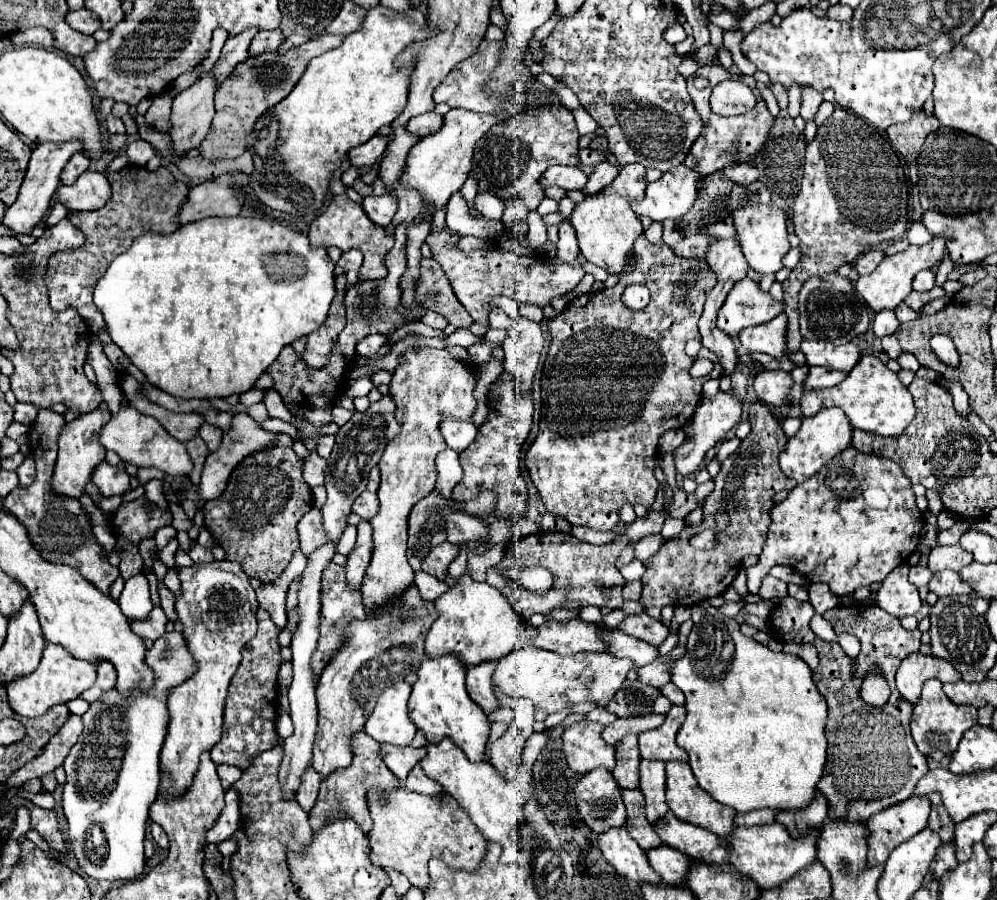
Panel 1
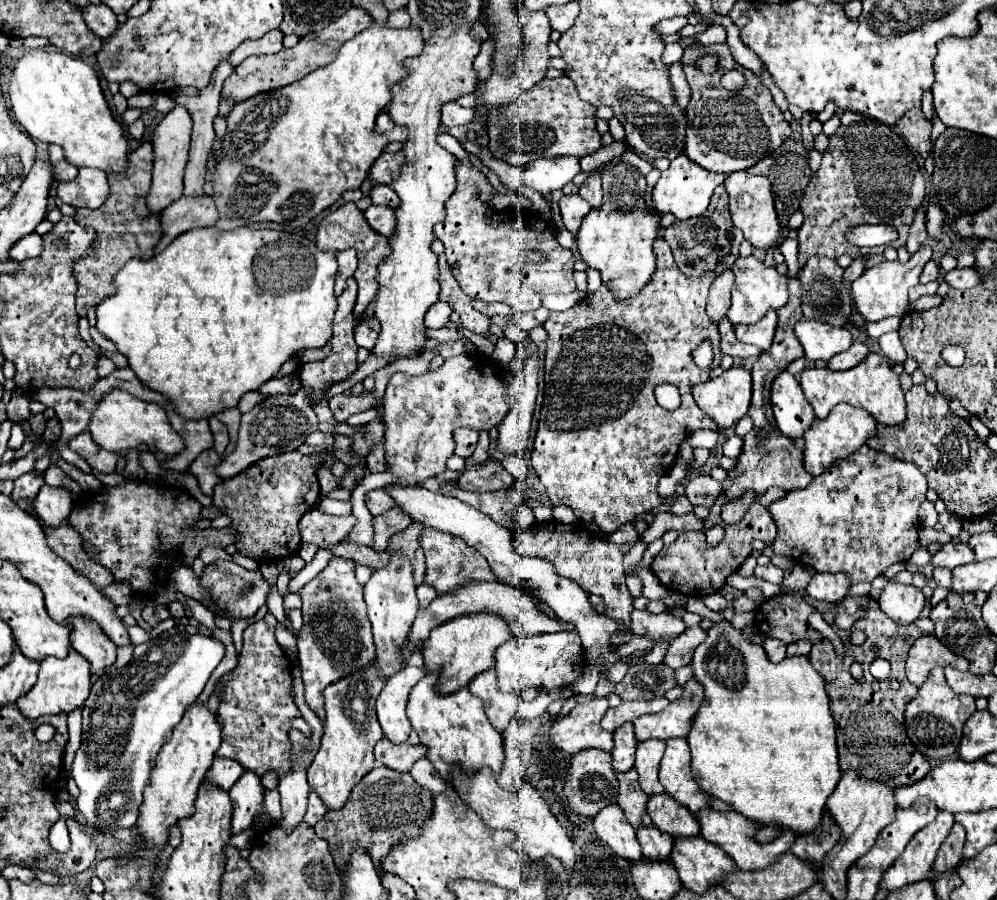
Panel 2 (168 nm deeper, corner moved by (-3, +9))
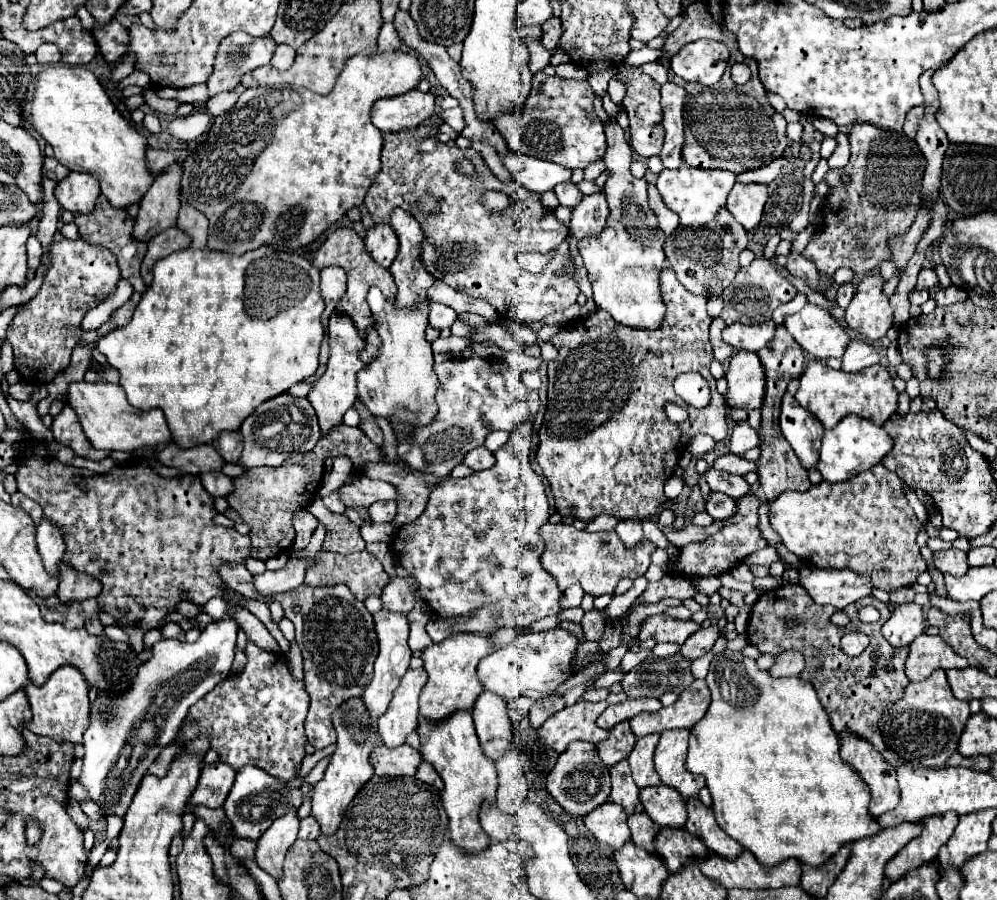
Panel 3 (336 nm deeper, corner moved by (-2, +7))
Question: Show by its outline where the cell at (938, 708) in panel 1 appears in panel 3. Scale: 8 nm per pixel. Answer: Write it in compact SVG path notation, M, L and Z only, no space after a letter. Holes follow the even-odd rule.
M937 669L925 681L909 683L905 689L905 697L883 713L879 727L889 749L899 753L909 765L945 767L947 759L957 751L959 735L963 733L969 715L969 703L955 699L945 671Z

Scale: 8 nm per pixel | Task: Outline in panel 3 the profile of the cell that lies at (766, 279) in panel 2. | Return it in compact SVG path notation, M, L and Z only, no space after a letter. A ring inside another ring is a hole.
M755 257L749 267L739 269L733 283L723 291L725 307L723 307L721 319L725 323L755 323L757 317L759 317L759 321L767 321L767 319L771 319L773 311L779 305L789 303L795 297L795 293L797 293L797 289L785 277L781 277L767 259Z

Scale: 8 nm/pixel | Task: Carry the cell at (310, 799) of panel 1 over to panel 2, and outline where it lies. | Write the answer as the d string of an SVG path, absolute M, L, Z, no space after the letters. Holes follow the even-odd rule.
M310 791L310 797L308 797L308 811L304 815L304 823L308 823L310 827L314 827L326 813L326 807L322 803L322 799L316 797L314 791Z

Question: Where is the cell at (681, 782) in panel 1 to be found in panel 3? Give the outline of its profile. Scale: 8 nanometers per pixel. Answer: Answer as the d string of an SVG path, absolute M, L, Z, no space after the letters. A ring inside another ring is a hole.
M667 731L661 733L659 745L655 749L655 771L661 777L663 785L673 787L683 799L697 797L697 793L705 787L703 777L695 777L685 769L687 757L687 739L689 731Z

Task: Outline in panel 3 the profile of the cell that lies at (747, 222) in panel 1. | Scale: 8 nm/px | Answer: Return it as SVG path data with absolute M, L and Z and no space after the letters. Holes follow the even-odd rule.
M735 183L727 195L727 209L743 225L745 231L759 227L763 217L763 207L767 201L767 185L757 183Z

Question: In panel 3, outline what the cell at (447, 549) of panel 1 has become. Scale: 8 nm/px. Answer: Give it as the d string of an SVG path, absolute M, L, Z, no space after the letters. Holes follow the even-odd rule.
M521 421L509 433L509 441L493 453L495 465L491 469L475 471L463 479L445 477L435 485L421 517L403 525L395 535L393 551L397 551L399 565L417 579L421 599L427 599L441 617L459 617L479 605L493 603L499 605L499 627L529 627L561 611L561 591L555 579L539 565L543 541L539 541L537 529L549 519L549 501L541 479L529 463L531 425L533 421Z

